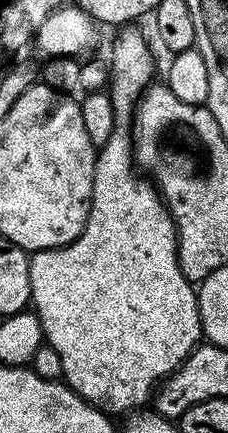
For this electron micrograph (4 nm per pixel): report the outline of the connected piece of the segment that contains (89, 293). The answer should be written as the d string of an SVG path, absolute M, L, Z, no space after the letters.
M124 25L119 28L120 36L116 39L116 44L112 47L112 59L110 58L110 94L114 113L116 114L116 128L114 133L110 133L110 141L99 148L96 152L96 168L94 169L94 181L92 182L92 200L88 210L88 220L77 239L66 244L64 247L55 247L49 251L37 251L30 258L30 289L32 290L31 306L34 308L40 324L44 330L44 338L47 346L62 357L62 379L73 391L80 394L86 402L93 407L99 407L101 411L109 416L123 416L137 409L143 408L144 403L153 398L157 386L164 382L169 375L173 375L180 368L188 355L195 351L202 339L200 329L200 301L197 288L182 273L180 268L180 258L176 252L176 223L172 220L172 215L168 212L168 206L160 198L159 191L147 178L138 174L134 166L134 135L133 135L133 115L134 108L140 102L141 95L148 90L153 82L154 64L150 49L143 40L142 33L136 25Z

